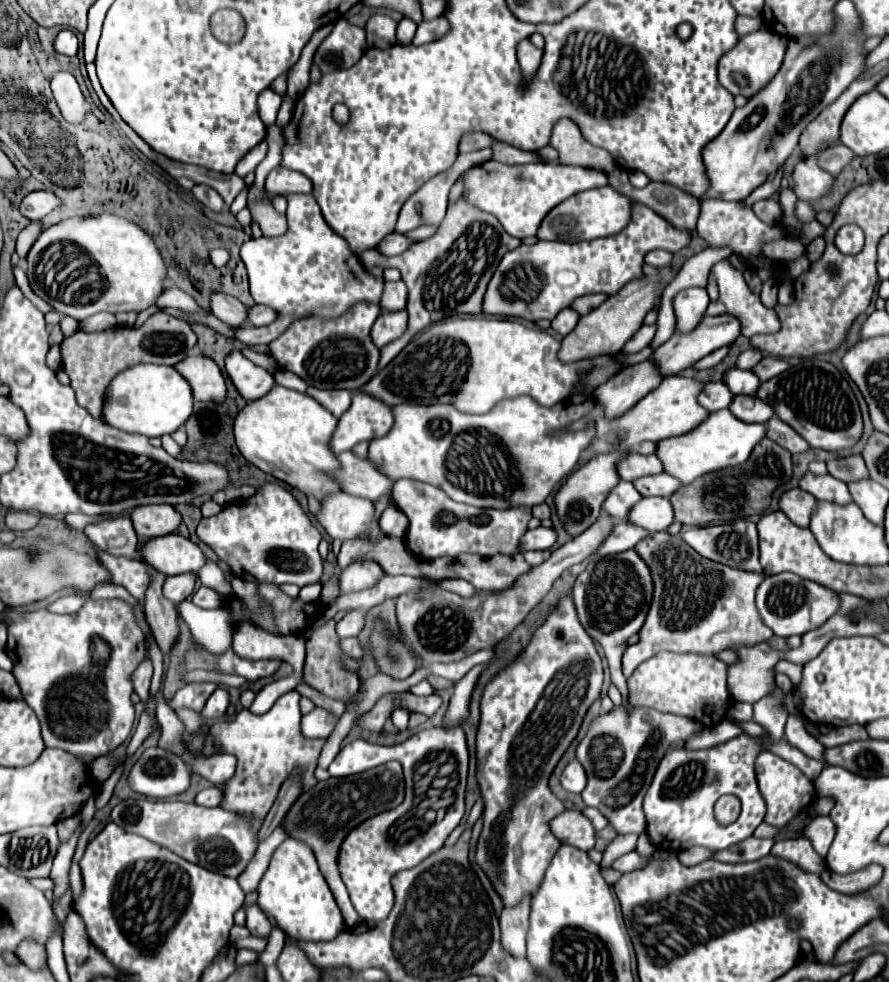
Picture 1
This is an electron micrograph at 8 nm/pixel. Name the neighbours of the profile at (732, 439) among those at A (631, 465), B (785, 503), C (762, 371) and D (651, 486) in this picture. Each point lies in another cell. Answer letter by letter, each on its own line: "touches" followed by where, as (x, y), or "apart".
A: touches (660, 461)
B: apart
C: apart
D: touches (672, 476)

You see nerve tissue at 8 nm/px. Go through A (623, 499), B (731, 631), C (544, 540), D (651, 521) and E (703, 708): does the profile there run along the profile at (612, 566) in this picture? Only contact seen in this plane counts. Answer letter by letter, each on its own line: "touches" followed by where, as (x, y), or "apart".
A: apart
B: touches (652, 586)
C: apart
D: apart
E: touches (627, 690)

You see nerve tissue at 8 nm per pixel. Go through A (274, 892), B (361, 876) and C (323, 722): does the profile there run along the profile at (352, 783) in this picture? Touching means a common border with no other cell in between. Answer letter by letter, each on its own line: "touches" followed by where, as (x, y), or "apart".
A: touches (323, 876)
B: touches (363, 821)
C: apart

